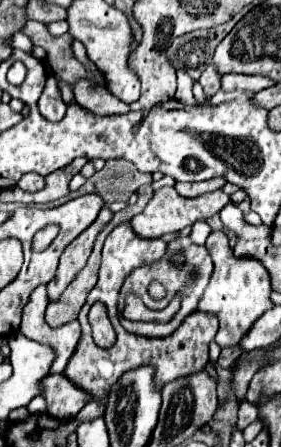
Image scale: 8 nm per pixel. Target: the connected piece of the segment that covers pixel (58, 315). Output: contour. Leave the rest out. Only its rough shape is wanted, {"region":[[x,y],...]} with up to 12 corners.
{"region":[[97,235],[87,265],[61,299],[49,301],[45,319],[61,325],[77,319],[97,283],[101,247]]}

